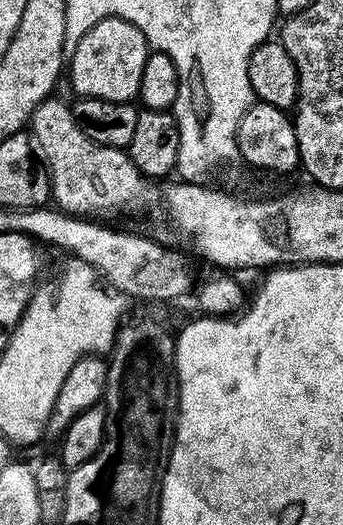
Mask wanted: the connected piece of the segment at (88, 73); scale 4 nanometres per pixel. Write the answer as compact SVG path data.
M113 16L98 22L70 52L72 88L77 92L75 95L94 100L135 101L140 95L142 70L146 66L149 51L144 33L130 22Z

